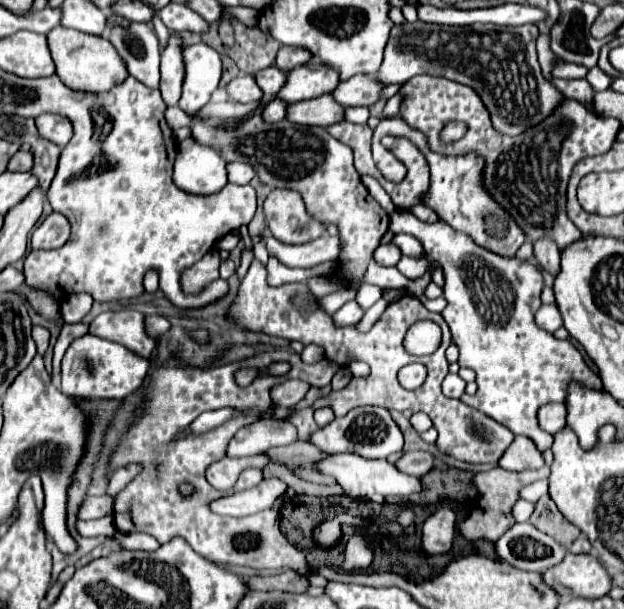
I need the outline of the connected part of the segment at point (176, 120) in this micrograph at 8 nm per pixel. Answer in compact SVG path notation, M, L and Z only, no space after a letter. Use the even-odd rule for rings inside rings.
M178 106L167 107L165 111L165 119L168 126L175 131L182 127L187 127L187 125L190 128L195 121L199 119L199 113L197 113L194 117L189 117Z

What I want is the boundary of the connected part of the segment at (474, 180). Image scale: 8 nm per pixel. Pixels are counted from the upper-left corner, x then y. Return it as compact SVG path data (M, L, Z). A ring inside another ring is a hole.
M430 153L428 159L434 159L430 167L430 187L426 191L426 207L436 211L436 215L446 221L450 227L464 231L478 245L500 253L504 257L514 257L520 245L526 241L524 231L520 231L518 223L492 199L492 195L484 187L484 157L476 153L466 155L440 155ZM434 155L434 157L432 157Z

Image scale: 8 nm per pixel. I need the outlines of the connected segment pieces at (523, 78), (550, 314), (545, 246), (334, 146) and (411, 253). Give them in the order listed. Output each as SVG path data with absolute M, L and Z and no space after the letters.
M404 23L392 29L384 63L378 71L384 83L406 83L414 75L436 75L456 79L476 89L492 115L494 127L504 135L520 135L550 115L564 95L552 87L538 65L536 25L500 27L474 23L468 27L446 27L432 23Z
M552 303L552 305L542 305L536 313L536 325L554 333L558 327L562 327L562 315L558 311L558 305Z
M542 237L534 241L534 257L552 275L556 275L556 271L560 269L560 249L556 241L550 237Z
M262 117L248 119L238 129L216 129L210 121L198 121L192 127L192 137L214 147L226 163L240 161L250 163L264 185L272 189L294 189L300 191L306 211L320 219L322 223L334 223L340 229L340 239L344 239L344 261L340 277L352 279L360 277L378 241L388 231L388 213L362 185L358 171L352 165L352 149L328 135L324 127L306 127L292 121L266 123Z
M398 233L398 235L394 235L394 241L392 241L392 243L398 245L400 249L404 249L404 253L406 253L408 257L416 257L416 259L426 257L424 247L420 245L420 241L418 241L416 237L408 235L408 233Z

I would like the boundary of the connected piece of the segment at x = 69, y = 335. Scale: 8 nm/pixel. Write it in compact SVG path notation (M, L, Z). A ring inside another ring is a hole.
M83 322L65 324L62 327L62 333L59 334L58 343L54 347L54 371L52 371L54 379L60 379L60 361L62 361L62 355L65 354L66 349L74 339L88 332L88 327L89 324Z

